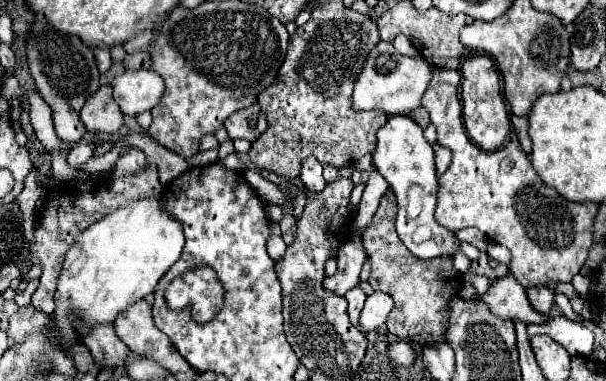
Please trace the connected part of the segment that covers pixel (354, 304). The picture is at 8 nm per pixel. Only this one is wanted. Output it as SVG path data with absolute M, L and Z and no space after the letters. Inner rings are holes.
M360 285L352 287L344 297L346 297L346 301L348 301L350 321L352 321L356 327L360 327L360 325L358 325L358 317L360 317L360 311L362 311L362 307L364 307L364 301L366 301L366 295L364 295L362 287L360 287Z

